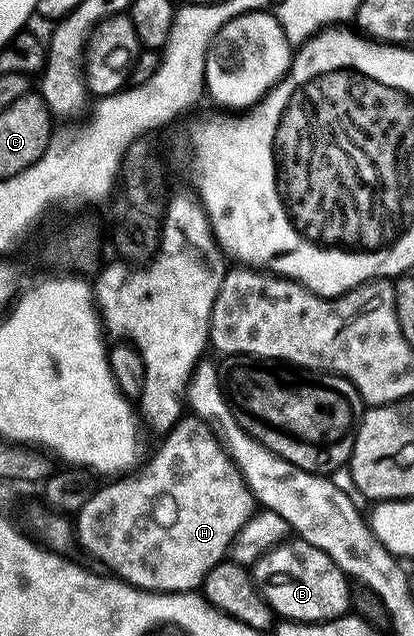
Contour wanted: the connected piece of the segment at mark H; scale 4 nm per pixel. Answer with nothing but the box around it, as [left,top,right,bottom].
[75,415,258,592]

